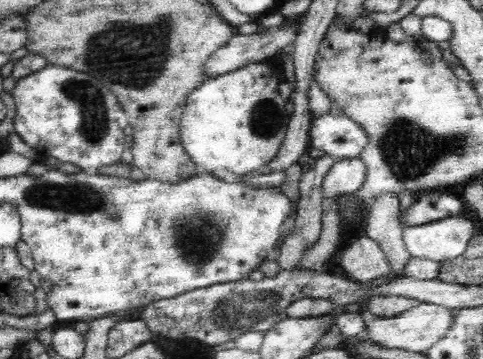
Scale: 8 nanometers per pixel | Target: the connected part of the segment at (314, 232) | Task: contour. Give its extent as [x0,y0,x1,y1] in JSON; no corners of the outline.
[275,153,338,271]

